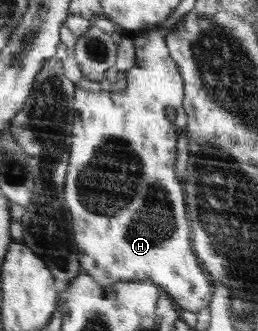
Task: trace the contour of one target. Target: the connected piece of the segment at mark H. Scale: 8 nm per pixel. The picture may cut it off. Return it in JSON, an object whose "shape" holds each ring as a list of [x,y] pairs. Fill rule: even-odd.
{"shape":[[[160,29],[148,30],[143,32],[139,37],[132,38],[135,49],[136,58],[135,66],[126,72],[127,87],[122,92],[98,91],[91,92],[82,88],[74,89],[73,109],[74,120],[72,123],[72,144],[68,153],[68,166],[66,169],[66,178],[64,181],[64,198],[69,208],[72,224],[74,225],[74,240],[78,249],[78,263],[82,272],[95,278],[97,284],[101,288],[107,288],[111,284],[123,284],[123,282],[133,282],[133,280],[149,280],[155,285],[161,285],[161,289],[165,290],[165,294],[175,303],[176,307],[182,311],[189,311],[196,314],[199,311],[209,307],[211,300],[211,285],[205,279],[205,273],[201,271],[201,265],[197,261],[197,254],[193,253],[191,247],[191,239],[189,239],[189,221],[187,221],[187,213],[185,213],[185,199],[187,195],[184,193],[184,187],[181,181],[175,176],[175,127],[171,120],[167,119],[167,105],[171,103],[181,103],[183,99],[183,80],[179,75],[179,67],[176,65],[171,54],[168,52],[168,44],[164,37],[164,32]]]}

